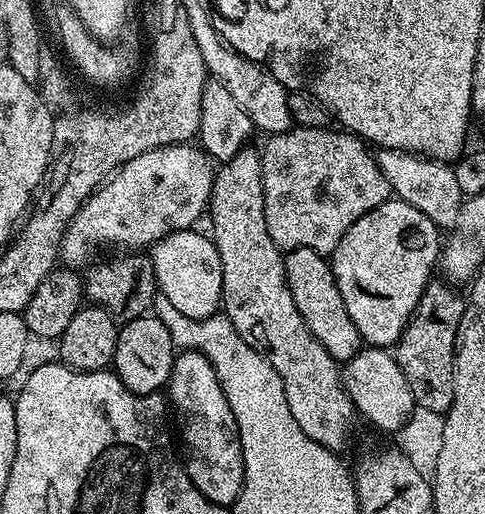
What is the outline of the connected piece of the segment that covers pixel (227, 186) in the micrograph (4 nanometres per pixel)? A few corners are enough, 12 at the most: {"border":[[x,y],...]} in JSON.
{"border":[[254,145],[214,171],[221,310],[342,451],[357,411],[269,236]]}

